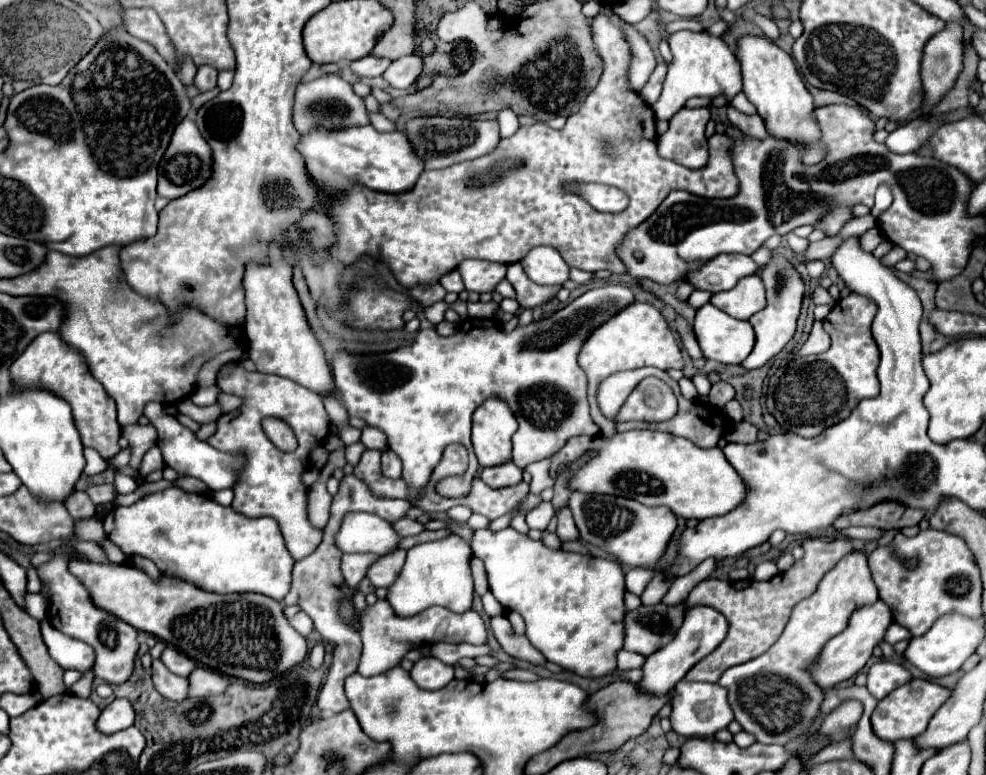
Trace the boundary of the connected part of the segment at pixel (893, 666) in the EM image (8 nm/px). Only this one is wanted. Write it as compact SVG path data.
M877 660L871 664L867 672L867 690L877 698L883 700L895 688L907 684L911 680L911 672L897 662L891 660Z

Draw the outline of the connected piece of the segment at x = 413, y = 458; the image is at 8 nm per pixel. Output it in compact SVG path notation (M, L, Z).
M607 284L585 292L577 300L569 302L565 308L551 316L535 320L527 326L517 326L511 332L503 332L493 320L473 320L467 318L457 326L453 336L439 336L435 328L419 330L411 346L399 348L387 354L373 356L349 356L337 354L335 368L335 388L341 396L343 406L349 416L361 418L367 426L379 428L387 436L389 450L393 450L403 462L403 480L411 490L421 490L439 464L443 448L447 444L459 442L469 450L469 466L463 476L449 476L437 484L439 496L467 496L471 490L471 480L477 472L477 458L471 446L471 416L489 398L499 398L515 412L519 420L519 430L513 436L513 462L525 468L531 462L551 458L565 446L565 438L573 436L597 436L599 426L591 420L587 404L587 376L577 364L577 354L583 348L587 336L605 324L615 312L621 312L635 302L633 290L623 284Z

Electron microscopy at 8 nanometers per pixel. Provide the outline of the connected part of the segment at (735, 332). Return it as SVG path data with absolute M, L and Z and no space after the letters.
M713 304L697 310L695 336L703 356L721 364L741 364L755 346L751 324L729 318Z

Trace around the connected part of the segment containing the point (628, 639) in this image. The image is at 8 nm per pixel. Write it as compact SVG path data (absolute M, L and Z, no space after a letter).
M639 606L635 610L627 610L623 618L625 638L623 648L643 656L657 652L661 646L669 642L667 632L667 606Z

